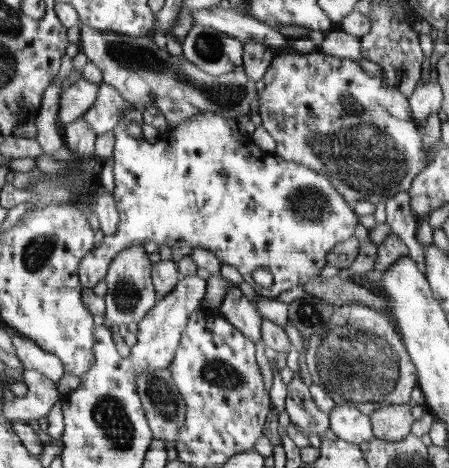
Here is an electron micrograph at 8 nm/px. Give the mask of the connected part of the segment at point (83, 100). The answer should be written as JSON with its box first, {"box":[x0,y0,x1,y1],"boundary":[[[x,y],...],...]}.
{"box":[57,77,99,126],"boundary":[[[82,77],[62,92],[57,114],[59,122],[63,123],[63,126],[67,126],[80,119],[95,103],[99,86]]]}

